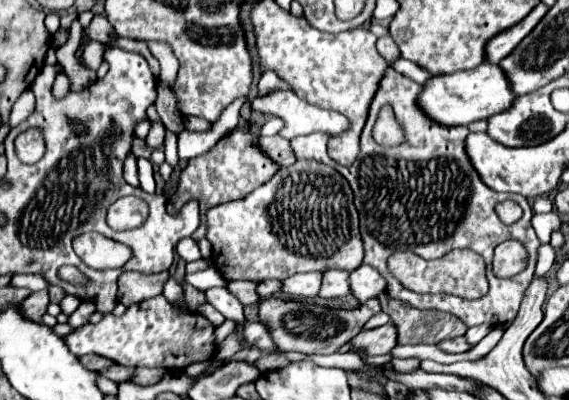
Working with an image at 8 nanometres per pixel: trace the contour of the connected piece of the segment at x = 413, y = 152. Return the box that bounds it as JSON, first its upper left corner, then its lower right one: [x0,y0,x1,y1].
[292,69,540,327]

